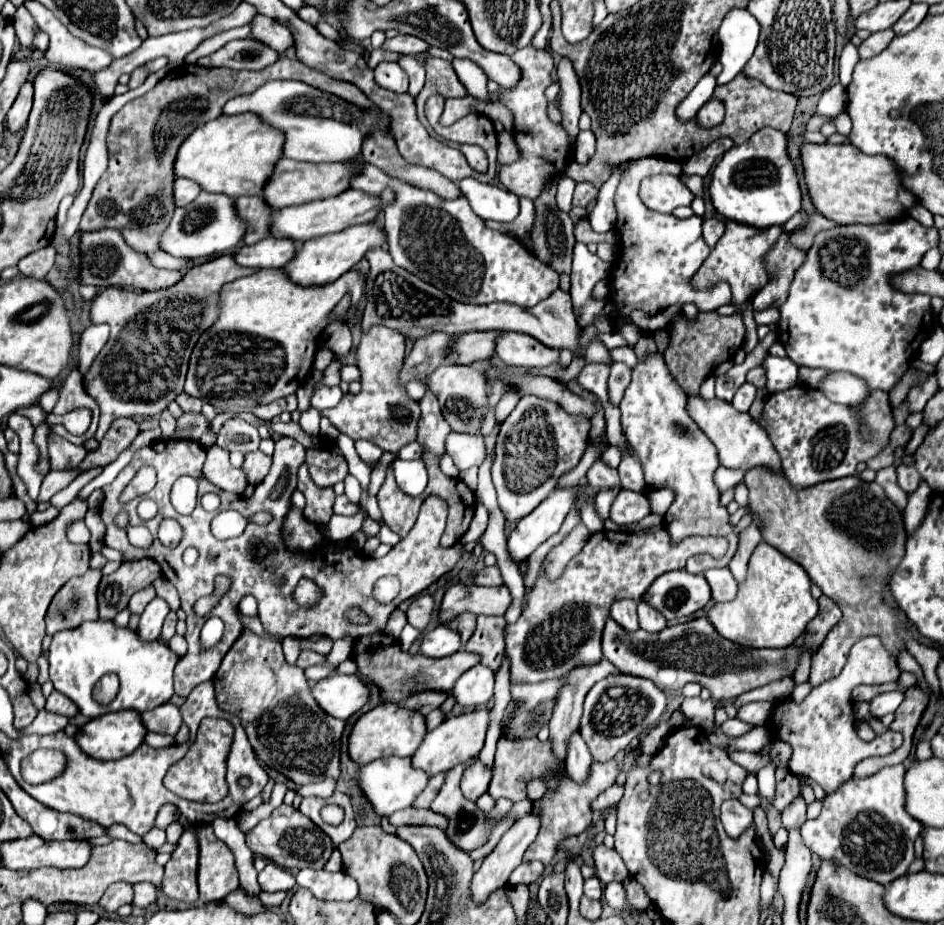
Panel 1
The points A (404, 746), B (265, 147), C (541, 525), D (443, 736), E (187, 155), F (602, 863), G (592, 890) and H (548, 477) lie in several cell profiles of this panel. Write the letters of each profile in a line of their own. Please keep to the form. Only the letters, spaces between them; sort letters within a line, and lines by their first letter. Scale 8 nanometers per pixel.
A
B E
C
D
F
G
H

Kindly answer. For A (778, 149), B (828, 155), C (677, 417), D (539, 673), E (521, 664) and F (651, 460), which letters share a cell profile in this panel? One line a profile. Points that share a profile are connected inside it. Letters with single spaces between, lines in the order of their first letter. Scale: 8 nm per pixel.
A
B
C F
D E

